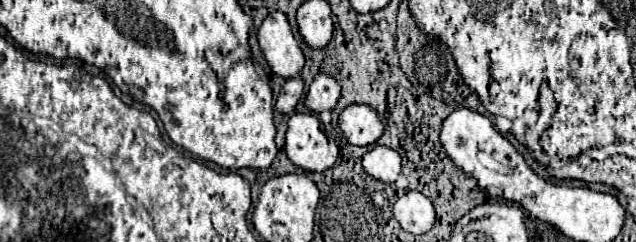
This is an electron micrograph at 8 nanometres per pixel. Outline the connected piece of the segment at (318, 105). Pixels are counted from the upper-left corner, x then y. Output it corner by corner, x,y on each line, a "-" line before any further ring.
316,75
308,87
304,105
314,113
322,113
332,111
338,99
340,99
340,85
336,83
336,79
330,75

